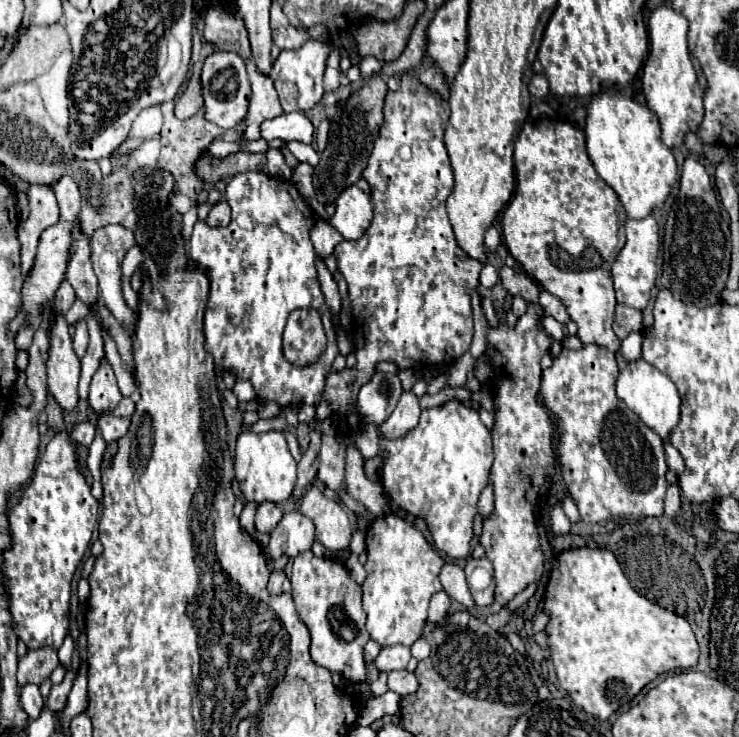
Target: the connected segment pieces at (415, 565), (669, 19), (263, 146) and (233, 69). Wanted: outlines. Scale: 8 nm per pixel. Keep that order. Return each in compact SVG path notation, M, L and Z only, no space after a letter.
M397 514L375 518L365 532L365 544L367 580L363 582L363 610L367 614L367 632L379 646L411 646L423 632L431 596L441 590L439 572L445 560L413 522Z
M657 8L649 16L649 56L643 66L643 94L647 100L647 106L657 114L661 122L661 140L669 148L679 148L683 144L683 138L687 132L695 132L697 126L701 124L703 118L703 90L697 84L697 74L689 58L689 48L687 48L687 18L679 16L673 8Z
M241 138L239 144L241 144L241 150L245 150L245 152L267 152L269 150L267 140L263 140L263 138L259 138L255 142L247 142L247 140Z
M215 51L203 62L203 100L205 100L205 116L207 120L219 124L221 128L235 128L239 120L247 114L251 84L245 72L245 62L233 52Z

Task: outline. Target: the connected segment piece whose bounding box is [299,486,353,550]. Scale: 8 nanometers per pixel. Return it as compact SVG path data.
M311 486L307 494L301 498L299 512L315 522L317 540L323 542L329 550L345 550L351 542L351 522L345 508L323 496L317 486Z

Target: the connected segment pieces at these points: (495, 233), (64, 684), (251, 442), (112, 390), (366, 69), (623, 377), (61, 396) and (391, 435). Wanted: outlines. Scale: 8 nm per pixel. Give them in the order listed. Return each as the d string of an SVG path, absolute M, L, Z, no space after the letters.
M493 224L493 226L489 226L489 228L485 230L485 246L487 246L491 252L495 252L497 246L499 246L499 242L501 242L501 234L499 234L499 228Z
M68 671L64 680L59 685L53 685L51 696L49 696L49 708L51 708L53 712L62 712L76 675L77 672Z
M247 430L239 434L237 454L235 454L235 478L247 502L261 504L263 500L271 500L275 504L281 504L293 492L295 470L297 470L297 462L287 448L283 432L271 430L265 434L255 434Z
M101 358L89 386L89 404L97 412L111 412L121 402L121 392L107 358Z
M365 56L363 60L361 60L361 74L363 76L371 76L371 74L377 74L377 72L381 72L381 68L383 68L383 62L381 60L377 60L377 58L373 58L373 56Z
M643 358L631 362L617 380L617 396L643 420L643 424L647 424L651 430L655 430L661 440L669 440L671 432L675 430L677 422L679 422L679 406L681 406L681 398L677 392L675 382L659 372L655 366L647 364Z
M63 316L55 318L49 336L51 336L51 352L47 362L49 394L61 406L61 410L73 412L79 402L77 382L79 382L81 364L77 354L73 352L69 326Z
M403 392L403 396L397 402L397 408L391 412L391 416L377 426L377 430L381 432L381 436L389 438L389 440L399 440L403 438L409 430L415 428L415 424L419 422L419 400L413 392Z

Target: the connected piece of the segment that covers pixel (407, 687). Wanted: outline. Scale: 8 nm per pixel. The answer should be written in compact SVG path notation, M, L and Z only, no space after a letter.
M407 670L389 672L389 690L397 692L399 696L413 694L417 690L417 678L415 678L415 674L411 674Z

